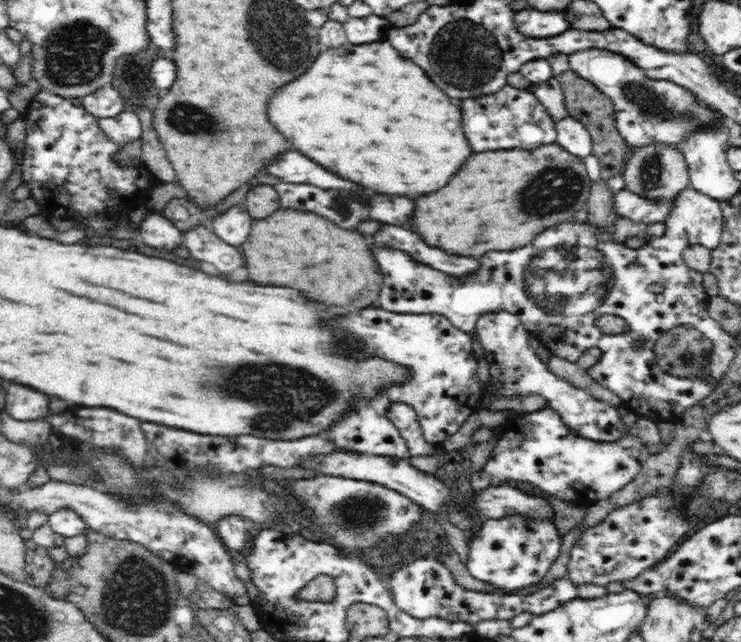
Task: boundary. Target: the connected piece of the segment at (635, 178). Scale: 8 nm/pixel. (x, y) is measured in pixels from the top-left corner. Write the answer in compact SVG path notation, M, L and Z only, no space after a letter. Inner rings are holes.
M646 145L632 151L623 170L624 189L650 201L672 201L677 194L689 187L689 174L684 155L672 147Z

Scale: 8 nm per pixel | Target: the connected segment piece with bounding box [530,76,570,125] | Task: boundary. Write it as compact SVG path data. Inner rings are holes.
M553 76L548 82L532 86L530 91L538 99L538 103L548 111L555 125L562 122L564 118L570 118L565 96L557 77Z

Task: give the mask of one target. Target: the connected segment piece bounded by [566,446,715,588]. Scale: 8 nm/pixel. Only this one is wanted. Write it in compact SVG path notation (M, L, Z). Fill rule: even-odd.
M690 446L681 454L682 466L678 469L678 483L674 488L660 492L658 496L648 496L640 502L624 506L620 510L610 512L598 526L584 532L571 551L566 578L574 587L582 584L606 586L610 582L623 582L636 579L648 568L656 566L666 559L674 546L678 546L680 538L695 529L686 519L682 519L673 505L680 505L685 495L690 495L696 489L703 477L712 473L715 468L707 466L703 454L694 453Z

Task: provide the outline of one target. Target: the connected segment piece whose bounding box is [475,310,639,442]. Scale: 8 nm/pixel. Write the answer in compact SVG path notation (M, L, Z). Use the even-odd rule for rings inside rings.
M508 310L486 312L478 316L475 330L487 355L491 378L501 384L495 396L512 396L512 394L544 396L548 406L560 414L571 431L584 438L616 442L628 435L634 435L639 439L635 434L635 426L628 426L622 422L616 411L617 407L592 396L589 390L578 388L548 370L547 364L538 358L528 344L528 338L532 334L524 328L514 313Z

